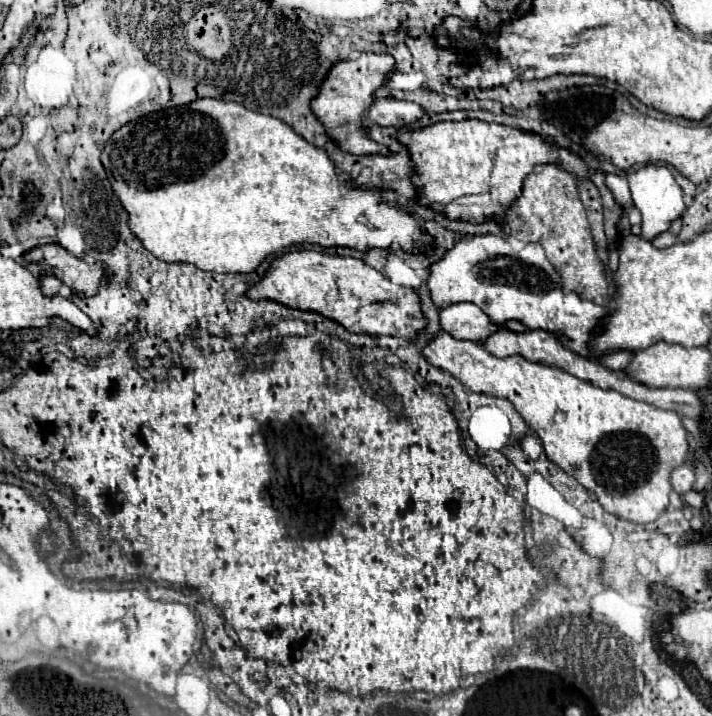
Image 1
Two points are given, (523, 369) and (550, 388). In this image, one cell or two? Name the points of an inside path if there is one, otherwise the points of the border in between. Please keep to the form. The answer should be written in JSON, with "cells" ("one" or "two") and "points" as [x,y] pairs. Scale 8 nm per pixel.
{"cells":"one","points":[[540,372]]}

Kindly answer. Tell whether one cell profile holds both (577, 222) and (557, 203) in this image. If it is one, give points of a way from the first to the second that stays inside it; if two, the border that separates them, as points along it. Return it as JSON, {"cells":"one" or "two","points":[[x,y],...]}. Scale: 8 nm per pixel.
{"cells":"one","points":[[569,204]]}

